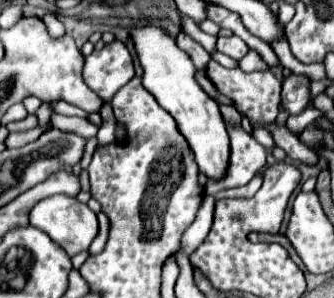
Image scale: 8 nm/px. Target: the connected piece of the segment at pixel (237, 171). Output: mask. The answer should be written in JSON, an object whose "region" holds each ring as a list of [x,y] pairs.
{"region":[[[227,127],[227,131],[231,137],[231,171],[227,171],[227,179],[223,179],[223,183],[207,181],[207,195],[215,195],[221,189],[243,187],[267,165],[267,149],[261,143],[257,143],[247,131],[243,131],[241,127]]]}

